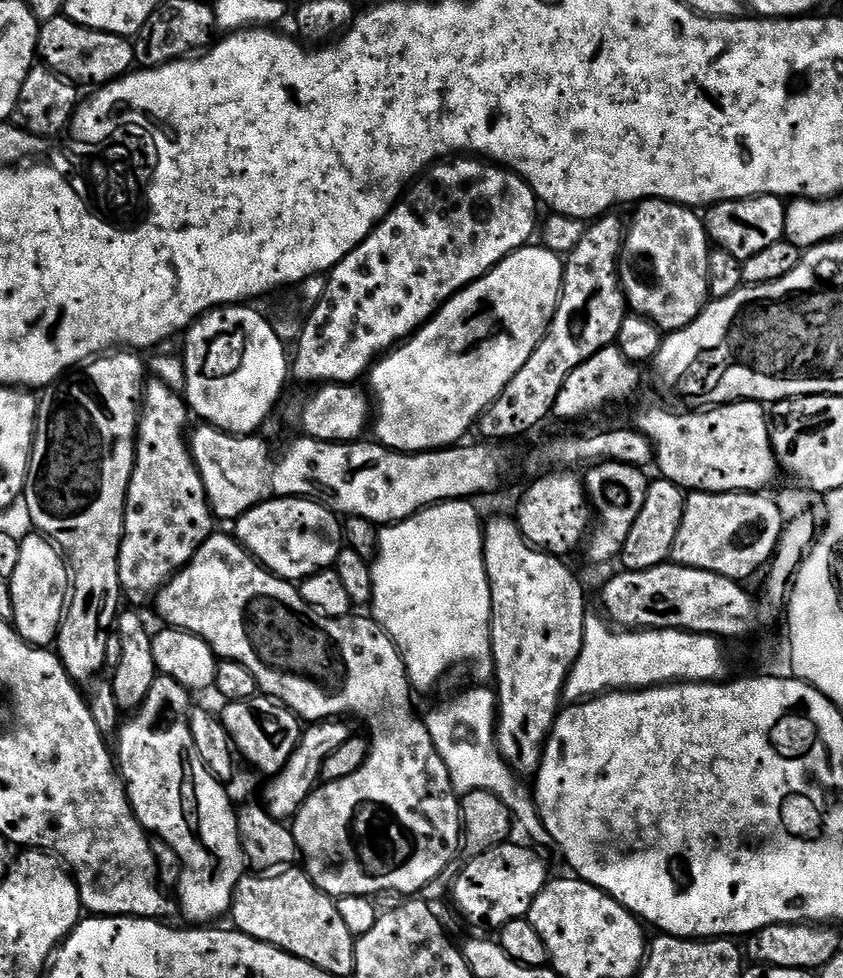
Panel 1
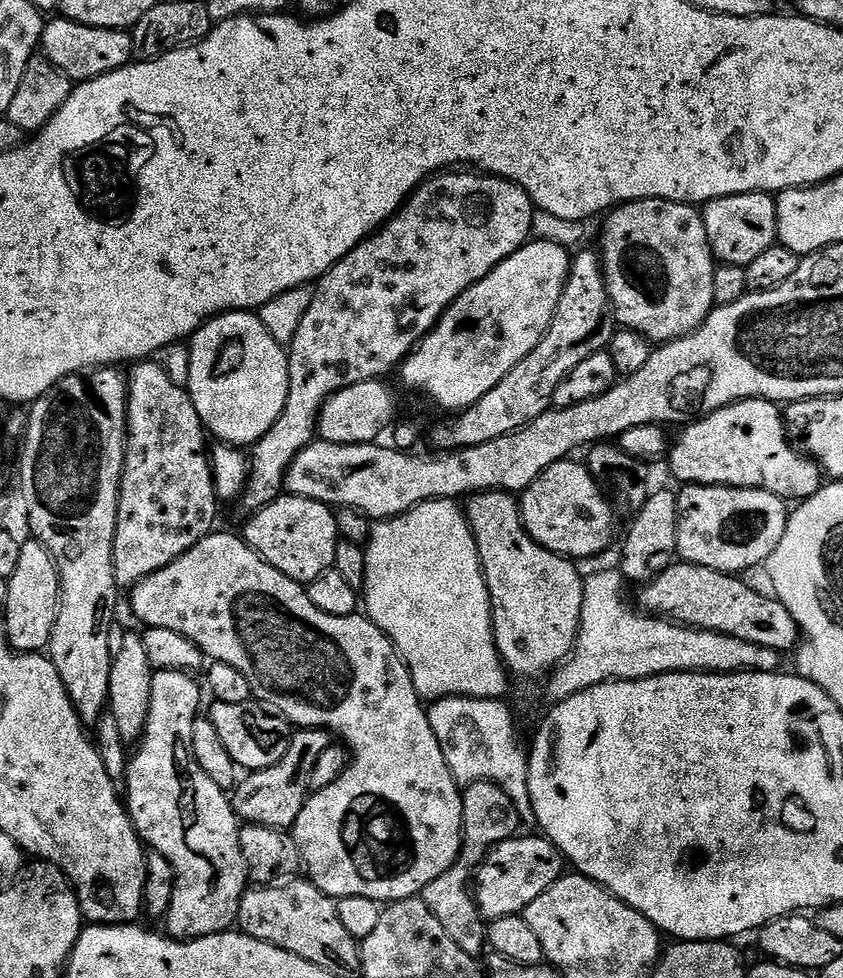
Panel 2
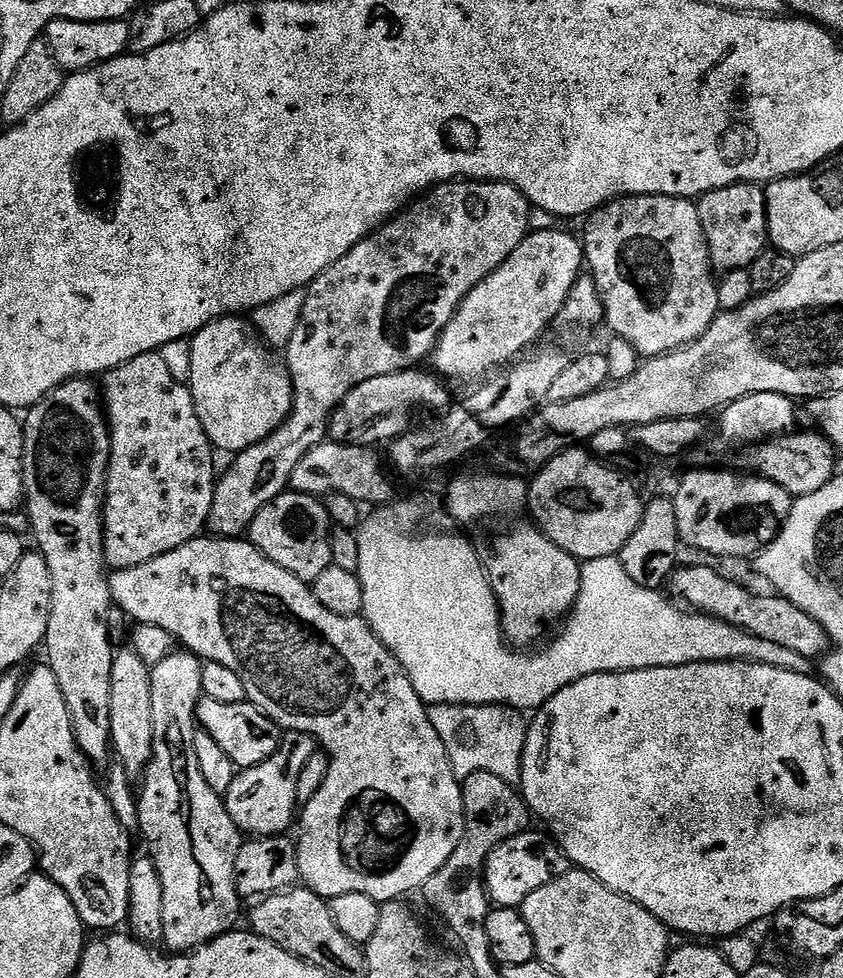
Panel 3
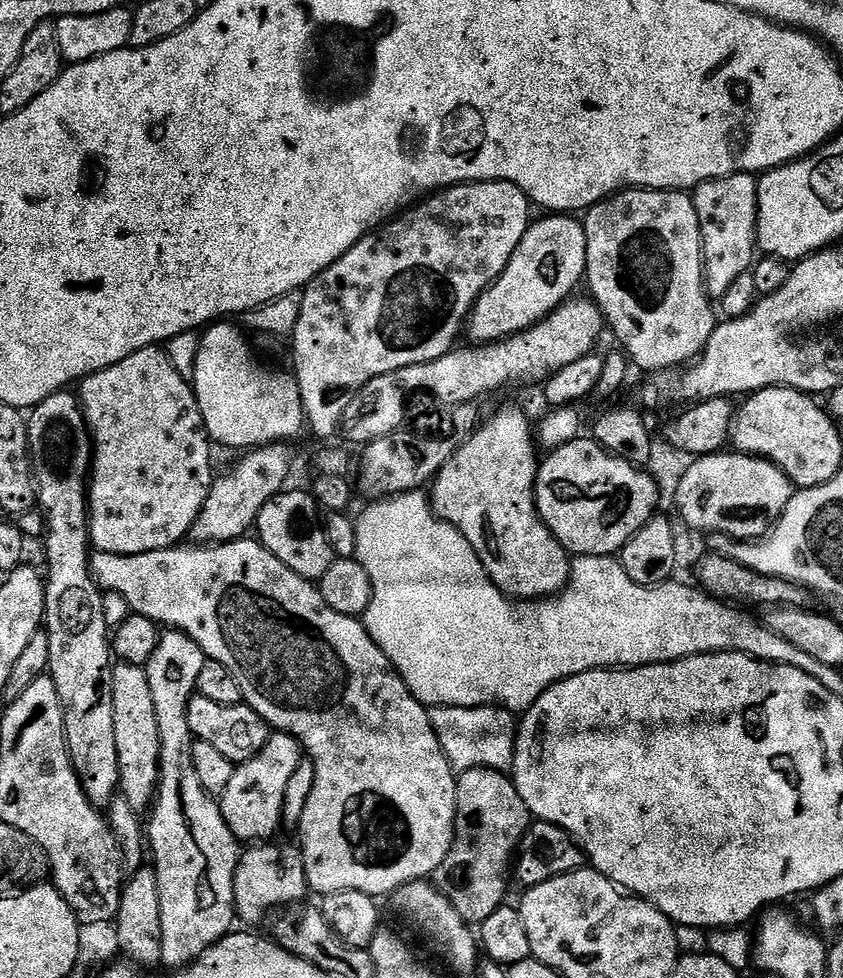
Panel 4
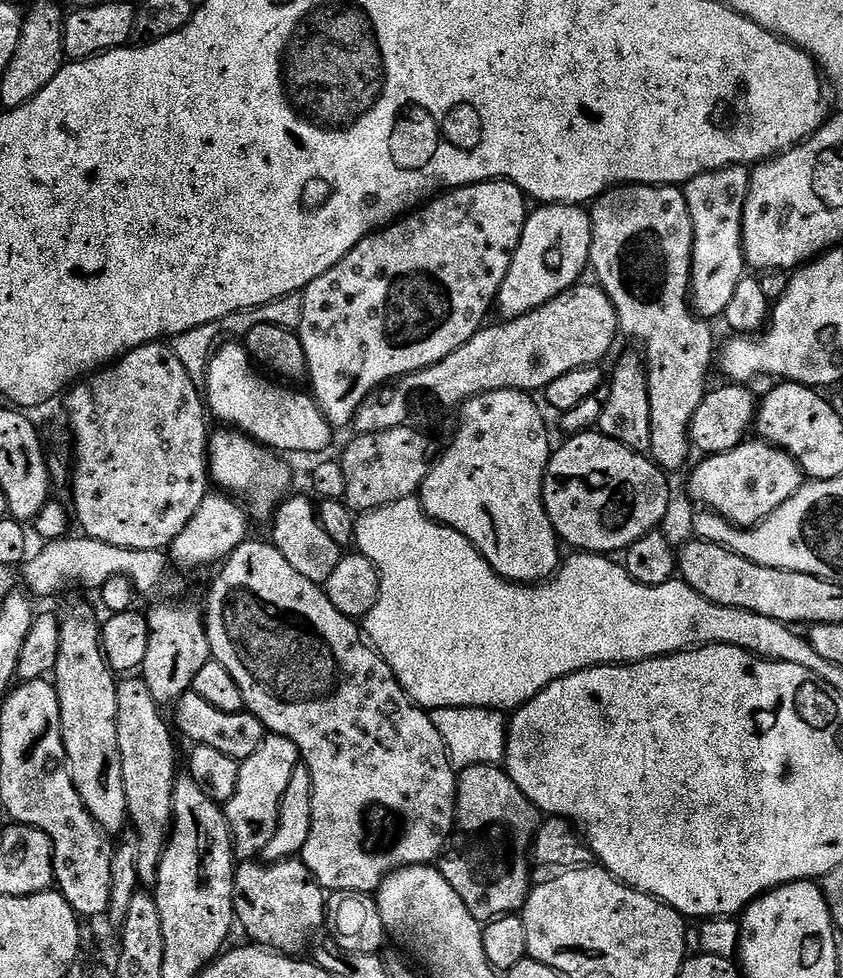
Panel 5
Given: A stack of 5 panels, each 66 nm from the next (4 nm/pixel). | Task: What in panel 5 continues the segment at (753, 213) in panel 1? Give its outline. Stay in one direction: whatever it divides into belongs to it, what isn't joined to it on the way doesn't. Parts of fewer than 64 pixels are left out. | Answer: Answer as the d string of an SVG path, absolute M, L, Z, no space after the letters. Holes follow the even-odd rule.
M747 167L721 168L719 172L698 174L683 185L686 206L694 226L694 246L692 247L692 287L690 303L697 316L701 318L723 317L726 306L730 306L738 282L746 275L744 258L744 203L748 197L750 172Z

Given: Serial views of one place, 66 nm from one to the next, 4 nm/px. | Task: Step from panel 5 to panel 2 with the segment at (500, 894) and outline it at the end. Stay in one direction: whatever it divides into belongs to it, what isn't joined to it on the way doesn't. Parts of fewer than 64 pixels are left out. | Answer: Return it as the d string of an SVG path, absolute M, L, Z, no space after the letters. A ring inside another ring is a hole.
M489 780L467 785L463 789L462 795L464 797L462 802L464 846L460 849L460 856L455 864L450 866L450 870L446 870L441 876L434 878L434 882L425 886L422 898L430 910L430 914L434 914L434 918L438 918L438 922L442 922L446 934L450 934L450 938L454 942L458 942L458 946L462 946L462 950L466 950L474 957L479 957L480 951L485 951L486 948L486 921L480 914L480 908L476 904L473 893L469 889L467 892L464 887L467 884L469 887L470 869L479 865L488 849L495 844L500 844L503 840L511 840L513 836L517 835L521 831L522 821L514 802L510 802L506 790L490 783Z

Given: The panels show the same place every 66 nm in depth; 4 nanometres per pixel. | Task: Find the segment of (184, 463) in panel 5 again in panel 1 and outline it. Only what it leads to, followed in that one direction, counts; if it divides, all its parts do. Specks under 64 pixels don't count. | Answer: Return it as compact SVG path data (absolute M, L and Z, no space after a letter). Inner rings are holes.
M149 379L144 385L144 395L140 405L140 425L136 428L136 461L126 494L126 514L124 515L124 537L118 558L118 578L123 599L129 605L140 606L153 599L175 572L185 568L194 558L198 549L214 535L214 517L208 505L206 486L202 474L192 457L190 447L190 409L185 397L170 390L166 382Z

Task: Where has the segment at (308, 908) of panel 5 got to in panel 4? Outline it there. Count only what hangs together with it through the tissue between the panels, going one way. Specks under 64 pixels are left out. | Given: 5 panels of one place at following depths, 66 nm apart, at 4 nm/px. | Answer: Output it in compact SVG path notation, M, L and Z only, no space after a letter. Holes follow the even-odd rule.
M260 842L255 846L245 847L236 864L234 874L236 915L248 924L258 923L271 908L283 909L285 906L295 905L304 895L309 895L304 858L299 847L292 845L291 848L288 844L276 843Z

